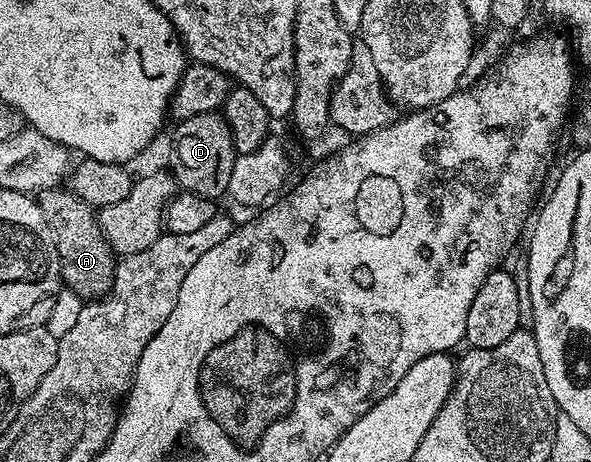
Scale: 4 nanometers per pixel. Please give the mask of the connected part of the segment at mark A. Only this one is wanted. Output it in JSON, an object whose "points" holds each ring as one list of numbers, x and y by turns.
{"points":[[67,188,41,190,38,201,42,216,46,216,46,224,52,229,56,241,63,285,78,294,92,292,96,298,107,294,116,275,118,258,102,232,97,211]]}

